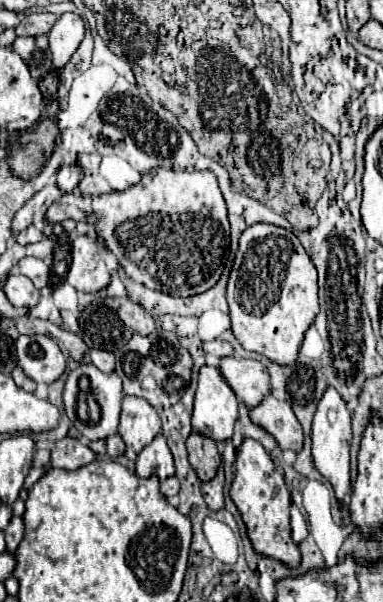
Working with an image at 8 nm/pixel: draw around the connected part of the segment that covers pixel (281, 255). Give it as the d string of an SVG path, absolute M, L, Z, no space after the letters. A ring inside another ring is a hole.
M267 223L247 227L229 275L227 303L231 331L243 349L261 353L277 365L295 365L305 331L319 313L317 269L299 239Z

